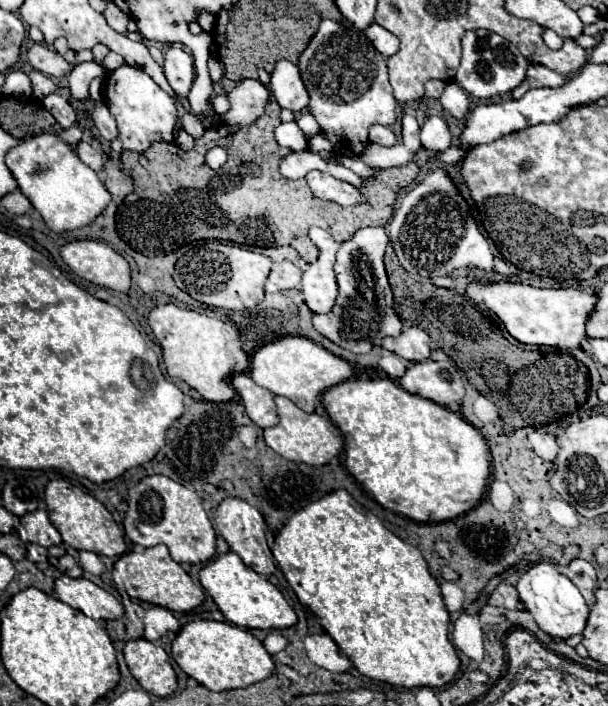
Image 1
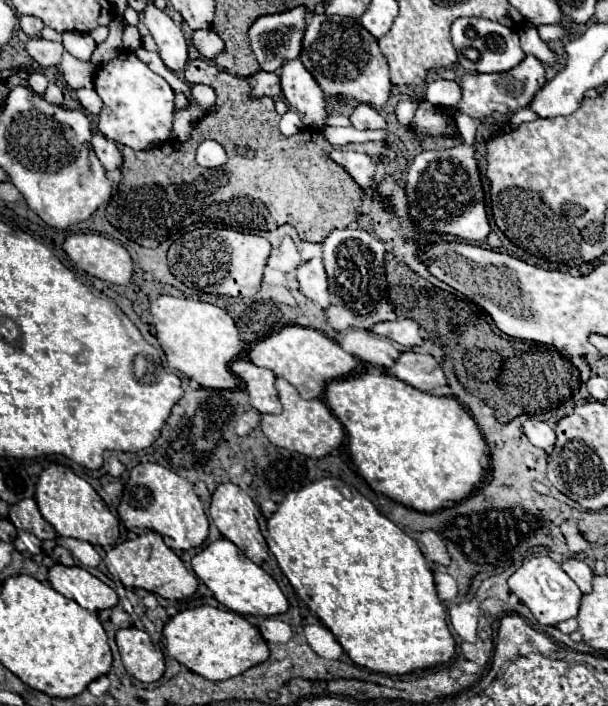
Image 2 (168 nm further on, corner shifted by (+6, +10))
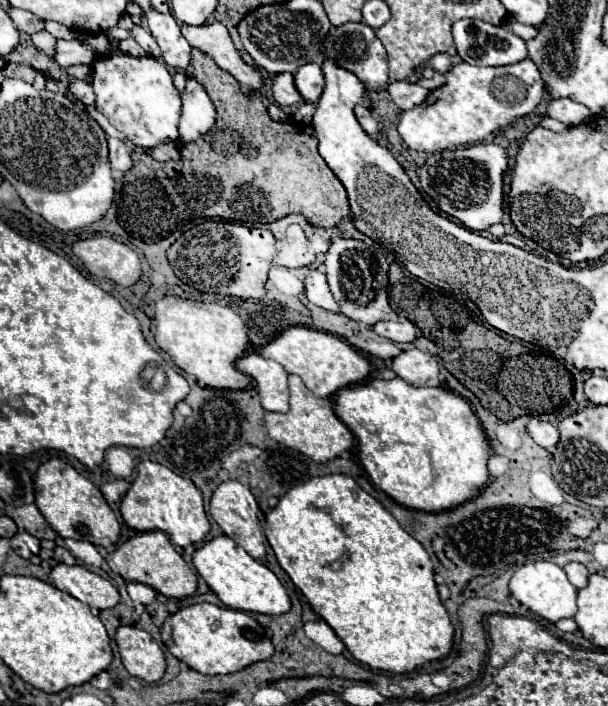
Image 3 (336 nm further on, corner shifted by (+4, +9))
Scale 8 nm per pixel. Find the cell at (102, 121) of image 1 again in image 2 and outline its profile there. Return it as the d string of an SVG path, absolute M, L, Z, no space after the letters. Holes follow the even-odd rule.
M80 88L80 90L76 90L76 96L78 96L80 104L82 104L90 114L94 114L94 116L100 114L100 110L102 110L102 100L100 100L100 96L96 94L94 88Z

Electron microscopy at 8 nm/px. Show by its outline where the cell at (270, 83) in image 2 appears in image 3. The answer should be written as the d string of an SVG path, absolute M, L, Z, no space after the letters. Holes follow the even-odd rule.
M280 73L274 77L272 93L278 105L298 105L304 103L302 95L298 95L298 89L294 87L294 75L292 73Z

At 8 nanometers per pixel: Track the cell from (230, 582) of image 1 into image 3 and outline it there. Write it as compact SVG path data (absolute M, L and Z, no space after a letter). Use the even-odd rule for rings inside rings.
M218 535L204 543L200 549L194 551L192 563L200 577L208 583L208 587L218 595L218 599L232 609L238 611L254 611L266 615L280 615L290 611L290 599L278 577L252 559L240 545L236 545L228 535Z

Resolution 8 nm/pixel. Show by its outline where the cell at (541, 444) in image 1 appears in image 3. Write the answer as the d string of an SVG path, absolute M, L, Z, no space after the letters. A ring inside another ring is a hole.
M530 419L528 423L528 433L530 437L544 449L548 449L550 453L554 453L556 443L560 439L560 433L556 429L556 425L548 423L548 421L540 421L540 419Z

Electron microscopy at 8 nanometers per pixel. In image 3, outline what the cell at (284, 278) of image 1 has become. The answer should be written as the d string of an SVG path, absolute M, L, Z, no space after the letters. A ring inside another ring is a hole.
M290 225L284 239L278 241L278 253L274 259L278 265L292 269L300 269L314 261L310 253L306 233L300 225Z

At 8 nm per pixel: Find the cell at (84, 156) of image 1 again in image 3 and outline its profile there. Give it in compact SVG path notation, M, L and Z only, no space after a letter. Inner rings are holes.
M114 137L108 139L108 145L110 145L110 163L112 163L112 169L126 173L132 167L132 157L130 157L132 149L124 141L114 139Z

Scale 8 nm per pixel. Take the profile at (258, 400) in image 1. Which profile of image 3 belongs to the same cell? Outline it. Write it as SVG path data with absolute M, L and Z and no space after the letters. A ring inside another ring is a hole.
M248 353L238 359L236 367L254 379L266 411L288 411L288 373L280 363L264 359L258 353Z

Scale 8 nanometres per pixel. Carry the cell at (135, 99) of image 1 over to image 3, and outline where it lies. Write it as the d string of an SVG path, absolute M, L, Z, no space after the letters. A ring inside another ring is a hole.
M112 53L98 57L92 63L92 87L96 93L96 109L120 131L126 135L128 141L132 141L138 147L152 149L160 143L176 141L178 139L178 121L182 115L182 101L180 91L172 85L172 75L166 67L166 63L154 59L154 57L132 57L126 53Z

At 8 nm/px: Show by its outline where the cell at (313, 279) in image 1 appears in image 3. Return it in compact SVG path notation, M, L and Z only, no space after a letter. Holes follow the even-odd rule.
M310 269L304 283L306 283L306 297L308 297L310 303L314 303L314 305L318 305L326 311L340 313L340 307L338 307L338 303L334 301L332 293L328 289L324 273L320 273L318 269Z

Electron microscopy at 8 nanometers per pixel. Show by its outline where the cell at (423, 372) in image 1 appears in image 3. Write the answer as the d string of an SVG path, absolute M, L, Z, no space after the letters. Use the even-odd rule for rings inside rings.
M420 349L402 351L398 357L392 359L390 369L398 377L402 377L404 381L416 387L438 387L440 385L438 361L434 359L434 355L424 353Z

